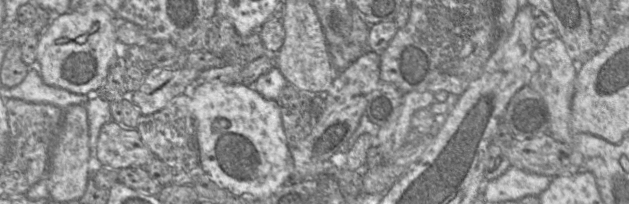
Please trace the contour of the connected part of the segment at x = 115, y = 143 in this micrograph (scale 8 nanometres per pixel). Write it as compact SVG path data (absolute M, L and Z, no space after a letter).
M114 120L102 126L96 150L102 166L117 171L127 167L144 167L155 157L136 128L125 128Z

